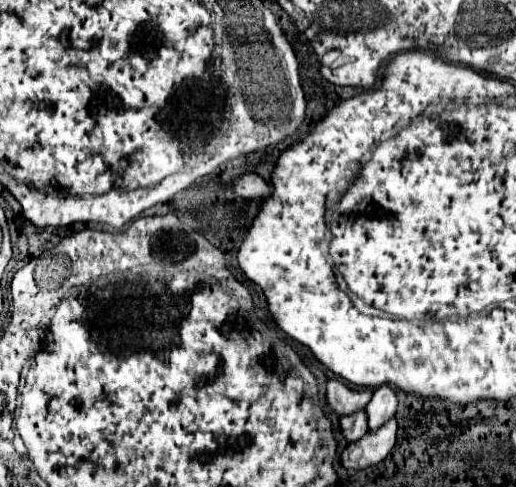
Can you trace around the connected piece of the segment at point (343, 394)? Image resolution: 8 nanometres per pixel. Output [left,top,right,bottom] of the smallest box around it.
[327,379,371,415]

